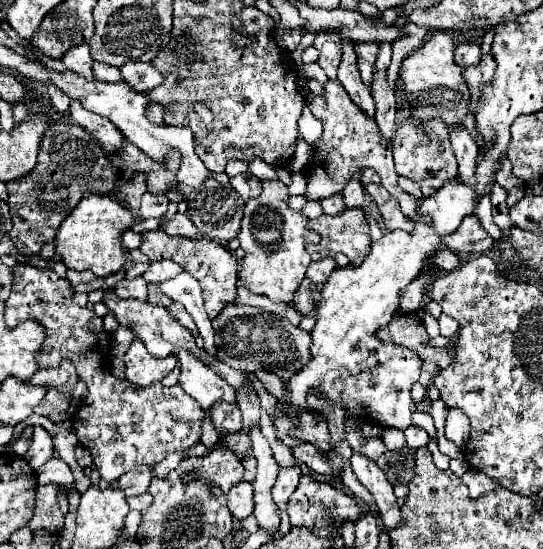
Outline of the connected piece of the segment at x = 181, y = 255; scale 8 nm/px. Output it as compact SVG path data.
M153 230L153 232L145 232L141 236L141 252L145 256L149 256L151 262L159 262L159 260L173 260L177 262L185 272L189 272L201 286L203 290L203 298L205 298L205 308L207 314L211 318L215 318L227 304L231 304L237 298L237 258L219 242L203 238L203 244L195 244L191 238L185 236L169 236L165 232Z

